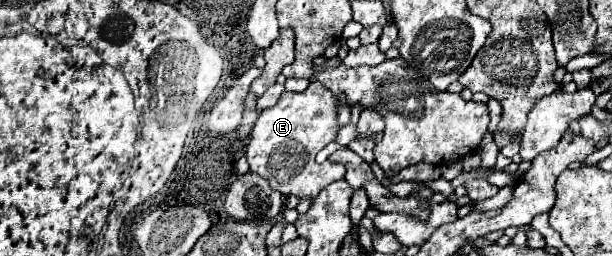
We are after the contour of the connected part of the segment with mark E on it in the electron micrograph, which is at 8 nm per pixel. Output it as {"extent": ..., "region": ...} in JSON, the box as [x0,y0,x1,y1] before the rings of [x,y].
{"extent":[246,80,346,198],"region":[[[312,80],[310,86],[300,94],[284,92],[276,106],[260,112],[252,128],[252,138],[246,146],[250,172],[264,176],[270,186],[284,196],[316,198],[320,190],[324,190],[330,182],[340,180],[346,172],[344,164],[316,164],[314,160],[314,156],[326,144],[336,140],[338,130],[338,100],[318,80]]]}

